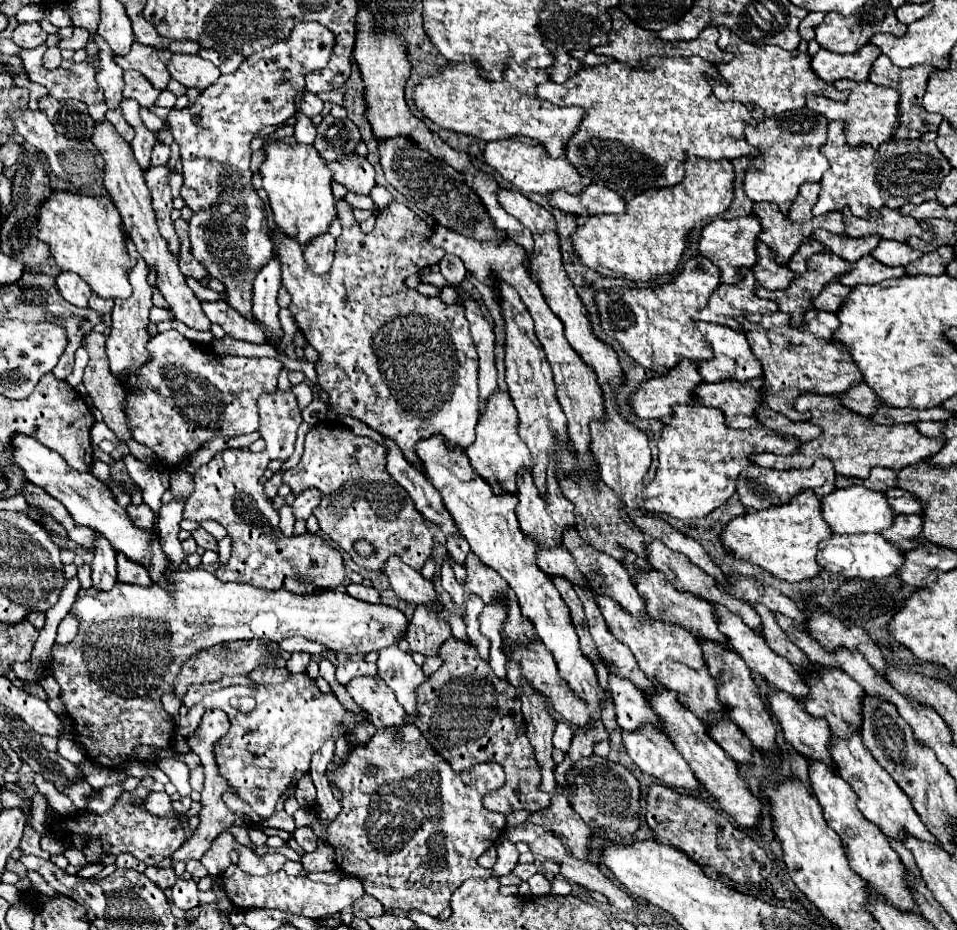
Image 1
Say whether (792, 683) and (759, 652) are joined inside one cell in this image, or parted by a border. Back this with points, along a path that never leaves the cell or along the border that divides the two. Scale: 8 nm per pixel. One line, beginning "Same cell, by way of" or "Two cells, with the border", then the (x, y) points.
Same cell, by way of (789, 685)

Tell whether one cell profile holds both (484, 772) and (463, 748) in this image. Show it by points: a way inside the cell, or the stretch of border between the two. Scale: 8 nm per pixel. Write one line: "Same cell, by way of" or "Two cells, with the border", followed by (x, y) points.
Two cells, with the border (457, 771), (471, 770), (472, 766), (477, 766), (479, 763), (494, 761), (495, 763), (499, 763), (499, 765), (503, 768), (504, 774)

